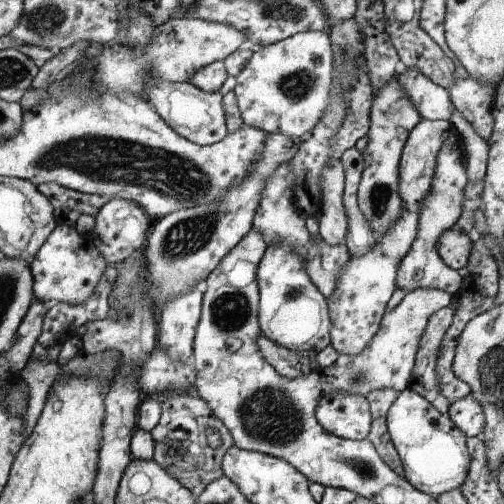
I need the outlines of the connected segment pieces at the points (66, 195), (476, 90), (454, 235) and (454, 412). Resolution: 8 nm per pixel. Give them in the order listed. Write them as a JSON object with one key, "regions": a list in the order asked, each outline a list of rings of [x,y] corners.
{"regions":[[[[54,182],[38,184],[36,189],[52,204],[57,225],[75,227],[80,216],[96,217],[111,199],[104,195],[80,193]]],[[[447,51],[450,59],[454,61],[456,78],[453,86],[449,87],[452,95],[453,106],[458,110],[462,117],[472,124],[476,134],[484,140],[492,136],[494,132],[494,118],[491,114],[495,90],[492,84],[477,85],[467,76],[467,72],[460,65],[456,56]]],[[[450,228],[441,235],[437,251],[446,264],[456,271],[464,271],[472,250],[472,240],[468,233],[458,228]]],[[[469,395],[452,403],[449,416],[468,437],[481,437],[485,430],[485,410],[474,396]]]]}

